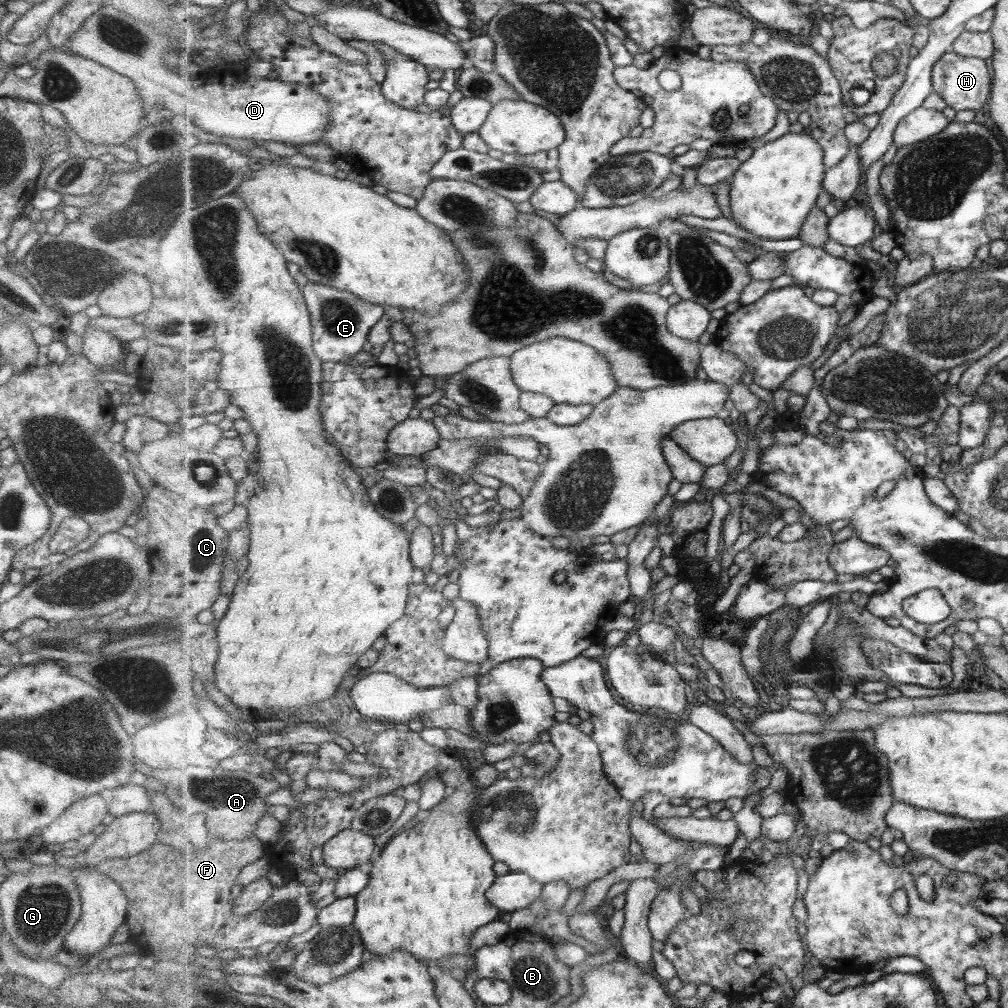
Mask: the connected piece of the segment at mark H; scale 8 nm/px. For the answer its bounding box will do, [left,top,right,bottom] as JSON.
[932,51,993,111]

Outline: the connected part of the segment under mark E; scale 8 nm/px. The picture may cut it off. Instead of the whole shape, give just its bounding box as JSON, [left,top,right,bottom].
[303,282,385,363]

